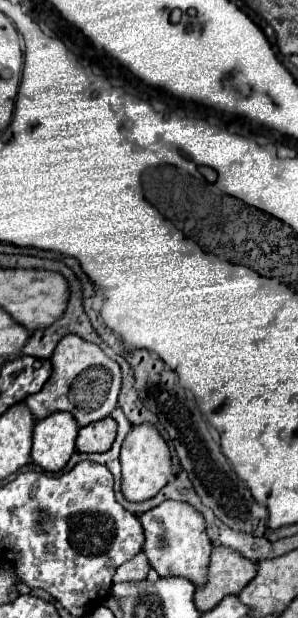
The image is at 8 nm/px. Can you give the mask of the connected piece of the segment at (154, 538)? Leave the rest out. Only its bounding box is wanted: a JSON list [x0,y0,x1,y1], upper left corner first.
[139,501,213,587]

